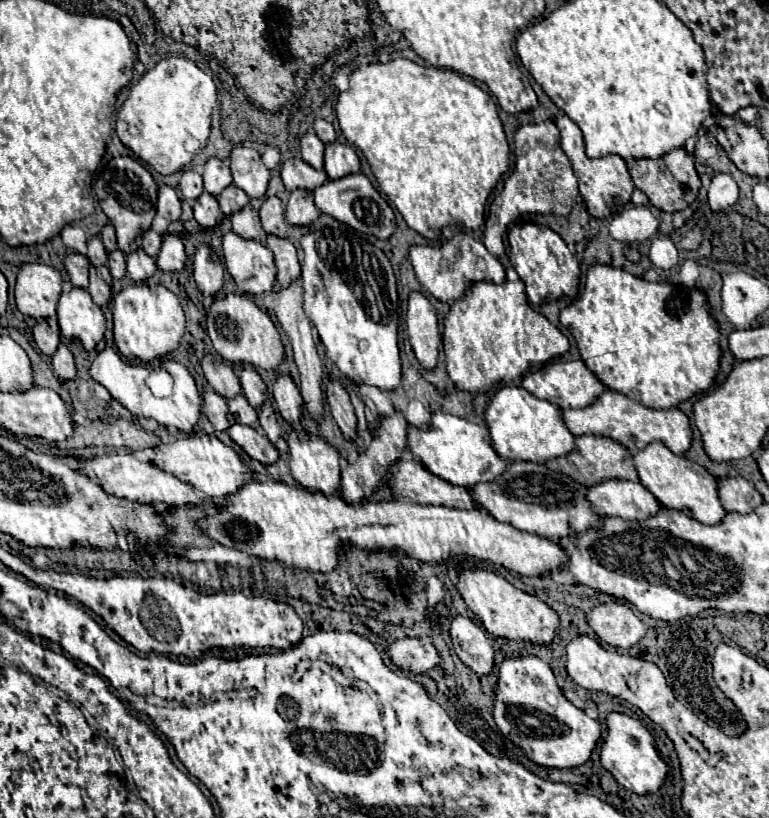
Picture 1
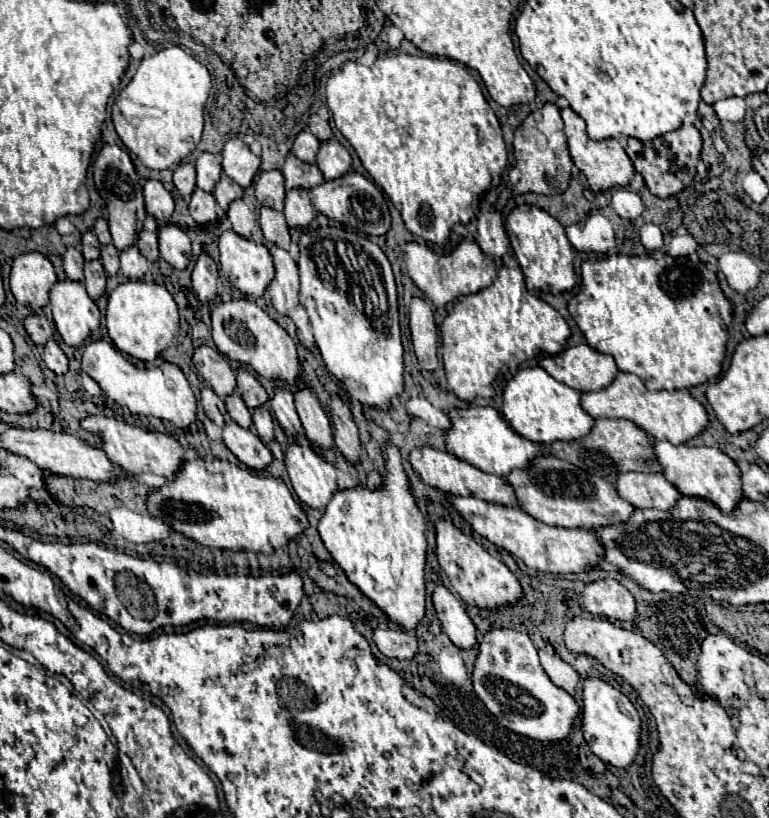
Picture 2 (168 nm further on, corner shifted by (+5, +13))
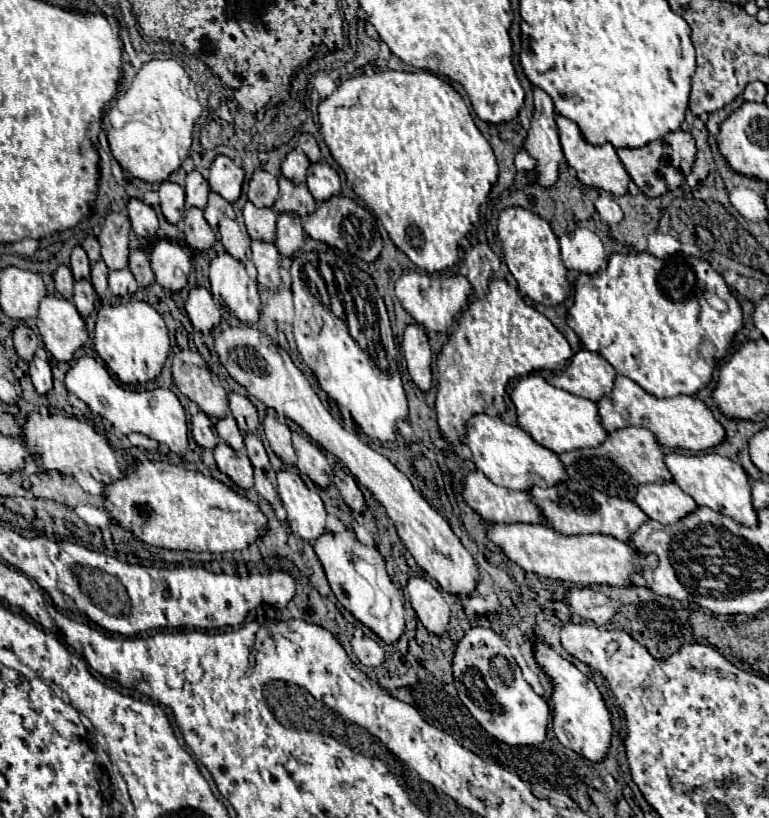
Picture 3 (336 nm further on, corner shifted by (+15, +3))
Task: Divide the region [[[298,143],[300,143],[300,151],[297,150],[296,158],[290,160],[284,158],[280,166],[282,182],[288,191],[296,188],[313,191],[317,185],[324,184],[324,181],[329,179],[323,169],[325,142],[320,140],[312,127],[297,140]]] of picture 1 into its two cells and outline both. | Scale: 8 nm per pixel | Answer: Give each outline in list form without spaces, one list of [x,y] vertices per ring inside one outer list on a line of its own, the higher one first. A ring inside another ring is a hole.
[[[314,127],[309,128],[304,133],[302,138],[297,140],[297,144],[300,143],[300,151],[297,150],[301,158],[308,162],[312,168],[323,170],[324,168],[324,155],[325,155],[325,142],[320,140],[320,137],[316,135]]]
[[[296,153],[295,155],[296,158],[290,158],[290,160],[284,158],[279,169],[286,190],[305,188],[313,191],[317,185],[324,184],[324,181],[329,179],[324,169],[312,168],[308,162],[301,158],[300,154]]]

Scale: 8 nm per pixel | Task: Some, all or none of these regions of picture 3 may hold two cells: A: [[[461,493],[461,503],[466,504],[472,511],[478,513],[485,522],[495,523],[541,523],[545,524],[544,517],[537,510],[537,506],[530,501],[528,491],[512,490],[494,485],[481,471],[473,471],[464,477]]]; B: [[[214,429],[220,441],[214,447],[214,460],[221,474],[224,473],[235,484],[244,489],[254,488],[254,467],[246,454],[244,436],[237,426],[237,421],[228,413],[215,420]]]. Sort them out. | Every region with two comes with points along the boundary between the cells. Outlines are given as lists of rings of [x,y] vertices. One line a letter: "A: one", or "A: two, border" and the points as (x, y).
A: one
B: two, border (220, 440), (222, 439), (236, 450), (245, 452)

